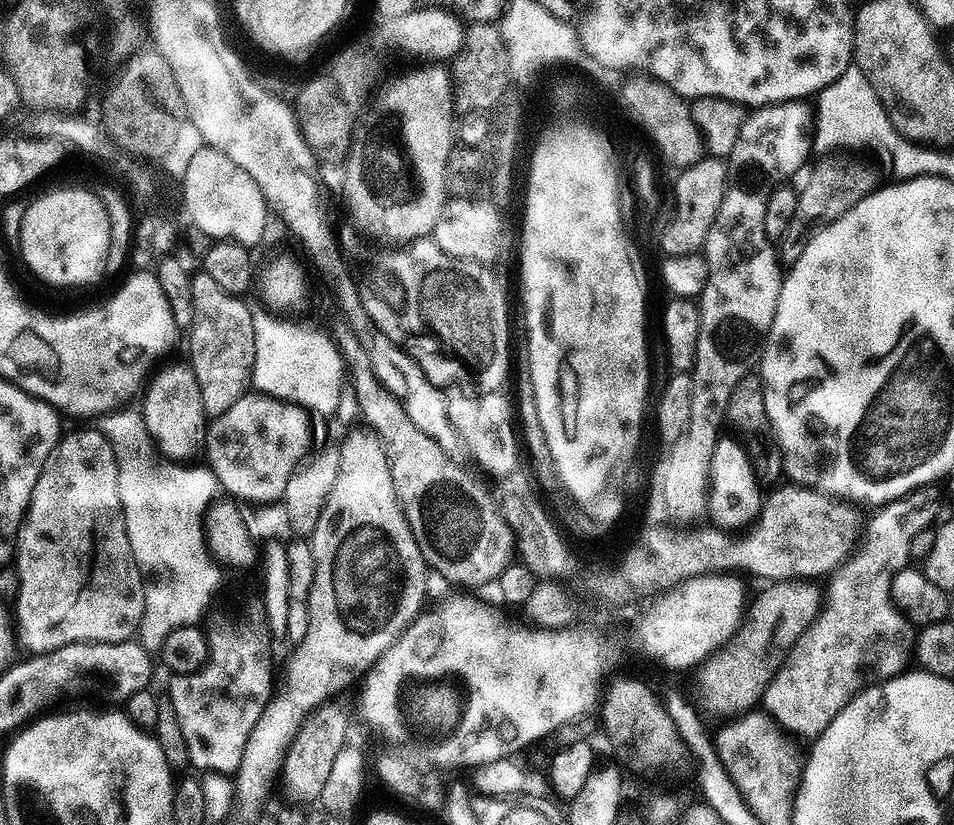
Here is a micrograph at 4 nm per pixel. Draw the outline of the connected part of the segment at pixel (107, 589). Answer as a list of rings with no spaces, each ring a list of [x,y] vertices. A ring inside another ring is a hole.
[[[85,430],[72,432],[63,437],[56,445],[55,453],[36,488],[32,491],[32,501],[28,504],[28,515],[20,526],[20,534],[16,542],[14,553],[14,573],[17,578],[17,594],[14,599],[14,632],[18,637],[21,649],[25,648],[28,654],[53,652],[67,644],[117,644],[123,640],[131,640],[137,635],[140,619],[144,613],[144,573],[141,572],[138,562],[134,558],[134,550],[130,546],[130,534],[126,530],[126,518],[122,506],[120,493],[120,467],[116,461],[114,450],[110,442],[100,432]]]

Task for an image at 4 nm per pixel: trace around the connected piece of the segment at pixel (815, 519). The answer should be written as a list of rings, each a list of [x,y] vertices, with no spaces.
[[[777,487],[775,489],[777,492],[769,500],[767,497],[761,503],[759,516],[756,517],[751,527],[739,537],[739,547],[747,550],[752,544],[752,552],[756,555],[752,560],[752,572],[756,576],[761,576],[764,582],[811,581],[816,578],[816,575],[827,577],[835,572],[857,547],[858,533],[862,528],[862,520],[860,524],[860,516],[856,513],[859,511],[851,503],[838,500],[835,496],[828,496],[824,492],[819,492],[813,488],[787,487]]]

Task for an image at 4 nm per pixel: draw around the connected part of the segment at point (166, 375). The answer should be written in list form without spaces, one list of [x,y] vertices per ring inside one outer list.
[[[168,364],[164,369],[153,371],[146,387],[142,392],[142,415],[144,425],[148,427],[148,433],[152,435],[153,441],[161,456],[177,462],[192,462],[197,455],[201,455],[204,446],[204,434],[206,431],[206,413],[202,406],[202,398],[198,390],[198,382],[194,378],[191,367],[184,364]]]

